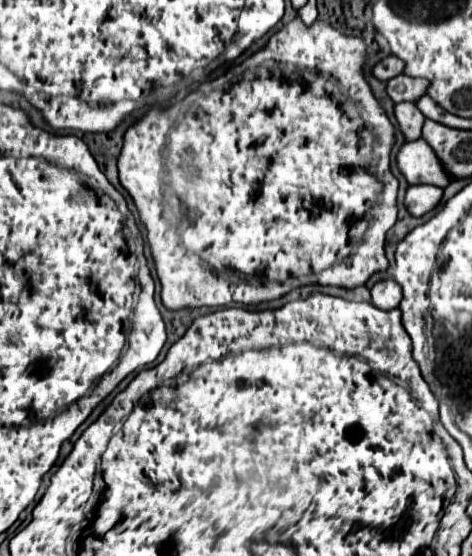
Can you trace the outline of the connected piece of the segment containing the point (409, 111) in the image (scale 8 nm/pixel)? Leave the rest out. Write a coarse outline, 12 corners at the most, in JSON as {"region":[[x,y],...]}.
{"region":[[412,102],[394,106],[406,140],[418,140],[424,114]]}

